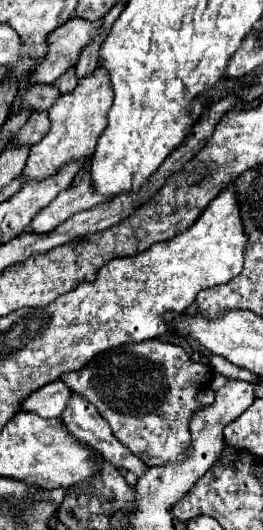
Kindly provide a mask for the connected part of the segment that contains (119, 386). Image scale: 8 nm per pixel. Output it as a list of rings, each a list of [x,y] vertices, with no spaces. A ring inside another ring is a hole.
[[[148,340],[142,344],[128,344],[122,348],[112,348],[110,352],[104,352],[102,356],[96,356],[94,362],[88,364],[88,368],[68,372],[60,380],[64,380],[70,390],[82,398],[86,398],[90,404],[94,404],[100,412],[100,416],[110,424],[112,434],[138,458],[144,460],[146,466],[164,466],[168,462],[178,464],[182,462],[190,452],[190,420],[192,416],[204,408],[204,404],[198,400],[198,394],[210,384],[214,370],[210,364],[192,362],[184,348],[160,342],[160,340]]]

